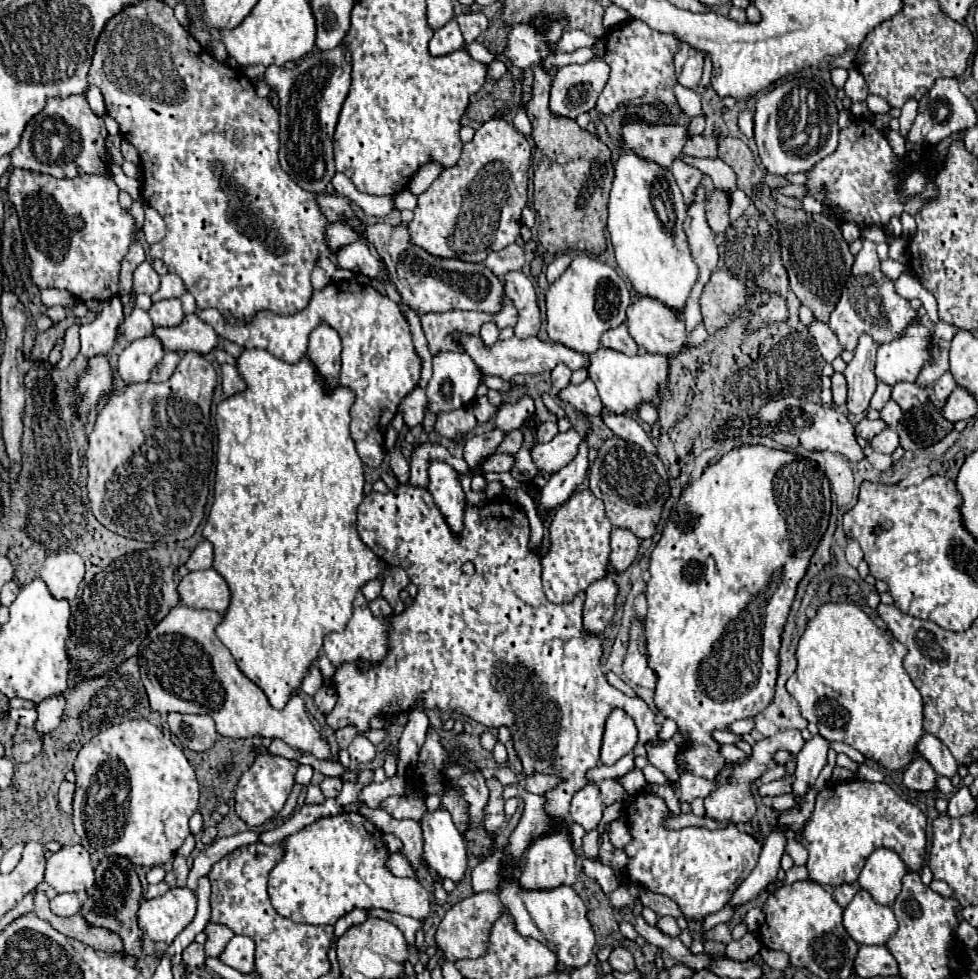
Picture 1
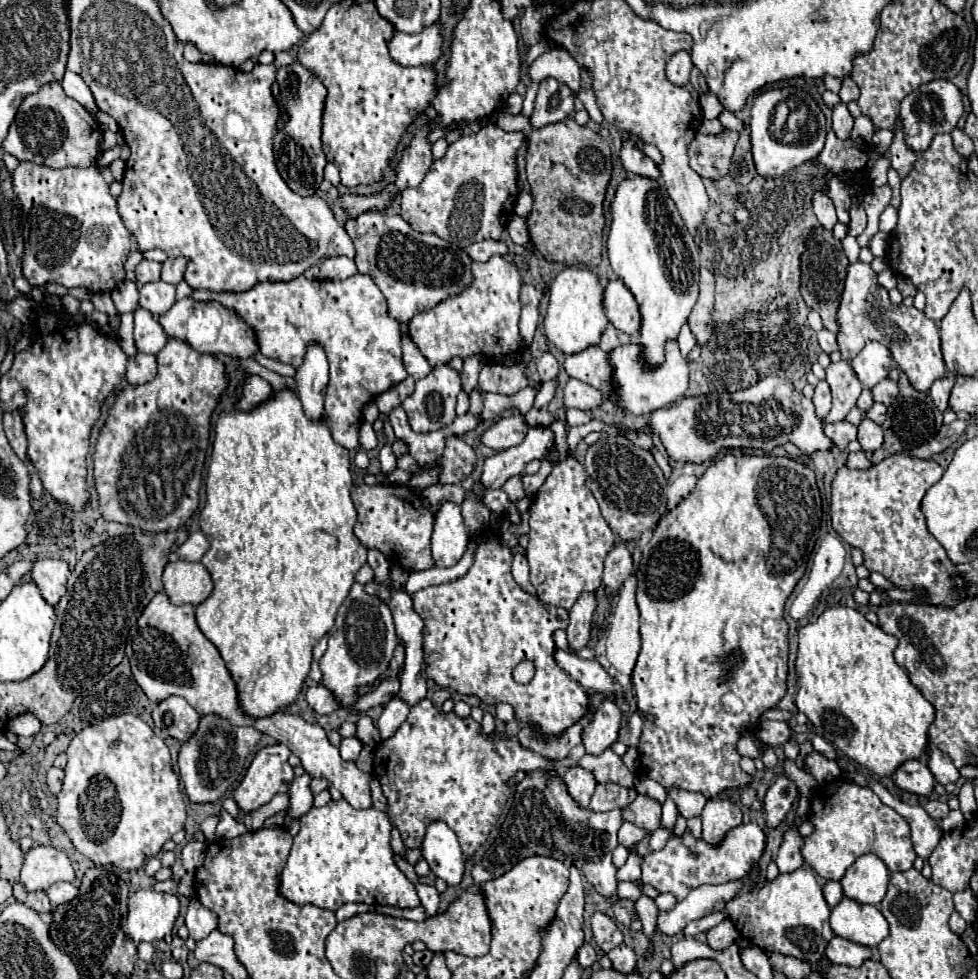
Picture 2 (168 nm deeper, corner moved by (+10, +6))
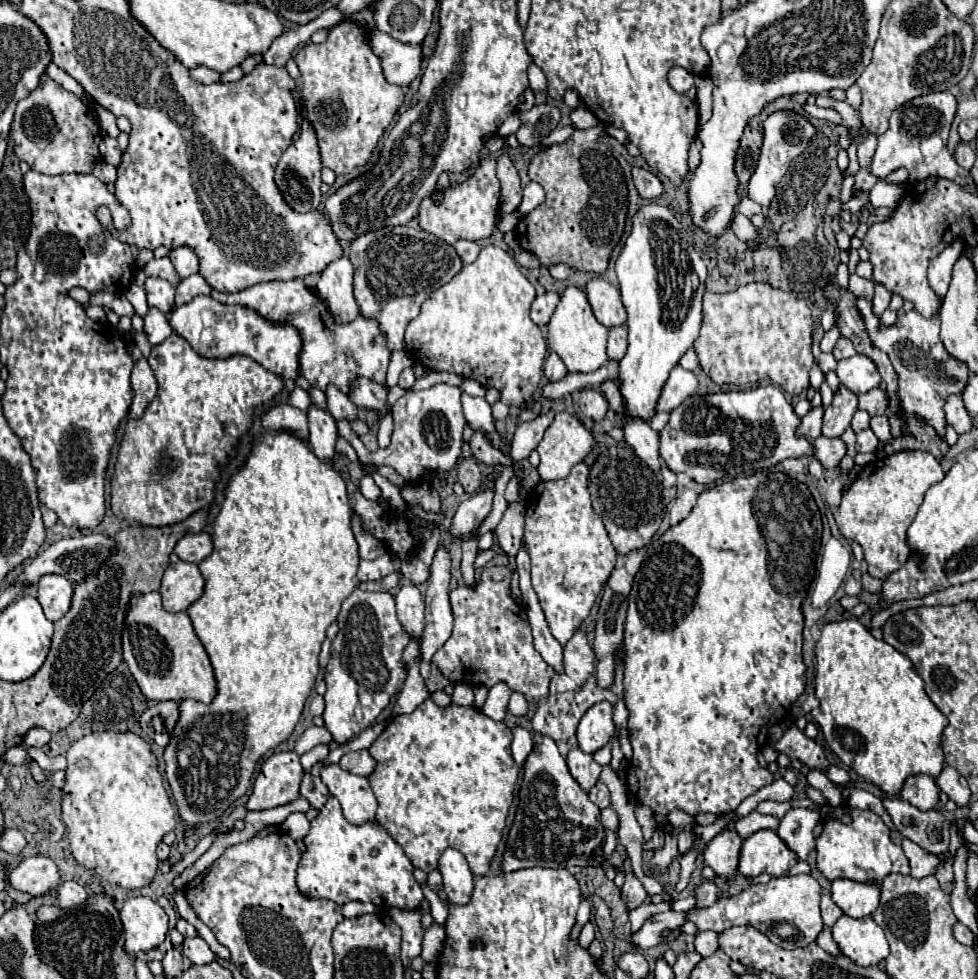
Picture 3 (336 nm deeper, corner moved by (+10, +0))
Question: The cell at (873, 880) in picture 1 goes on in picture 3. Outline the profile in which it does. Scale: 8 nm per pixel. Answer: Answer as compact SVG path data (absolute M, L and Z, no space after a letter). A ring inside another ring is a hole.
M836 879L832 883L832 899L840 905L844 915L862 919L878 909L880 889L882 887L878 881L860 883L852 879Z

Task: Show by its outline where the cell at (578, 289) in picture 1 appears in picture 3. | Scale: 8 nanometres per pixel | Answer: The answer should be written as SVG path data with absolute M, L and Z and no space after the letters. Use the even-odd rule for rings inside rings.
M568 285L564 293L560 295L560 303L548 323L548 347L554 351L566 365L570 373L582 371L590 373L600 369L608 357L606 357L606 341L608 341L608 327L596 321L592 307L588 303L588 297L584 289L576 285Z

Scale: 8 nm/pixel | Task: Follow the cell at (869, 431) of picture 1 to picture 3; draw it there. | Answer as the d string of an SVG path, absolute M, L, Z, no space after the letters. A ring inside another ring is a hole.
M820 435L820 437L814 439L814 445L816 445L814 457L828 469L838 467L840 459L846 455L846 443L840 437L824 437L824 435Z

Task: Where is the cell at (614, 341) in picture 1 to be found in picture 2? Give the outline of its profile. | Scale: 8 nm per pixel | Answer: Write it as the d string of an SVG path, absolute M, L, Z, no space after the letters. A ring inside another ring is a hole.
M608 323L608 327L606 327L606 331L604 331L604 335L602 335L598 347L600 347L602 351L610 353L612 349L616 349L616 347L620 347L620 345L626 345L626 343L630 343L630 341L632 341L630 335L618 331L612 323Z

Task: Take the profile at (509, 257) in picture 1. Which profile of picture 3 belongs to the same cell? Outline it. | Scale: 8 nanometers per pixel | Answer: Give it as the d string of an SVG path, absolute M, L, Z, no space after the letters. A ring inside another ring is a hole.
M458 241L454 247L464 263L474 263L480 255L480 245L474 241Z

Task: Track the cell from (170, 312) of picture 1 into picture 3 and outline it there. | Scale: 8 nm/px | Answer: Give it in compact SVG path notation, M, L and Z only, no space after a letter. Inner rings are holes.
M146 279L146 297L148 297L148 307L156 307L162 313L170 313L174 309L174 285L164 281L164 279Z

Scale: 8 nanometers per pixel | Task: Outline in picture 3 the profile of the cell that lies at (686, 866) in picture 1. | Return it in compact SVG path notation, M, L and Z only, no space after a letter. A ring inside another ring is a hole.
M766 829L766 831L756 831L748 839L742 841L738 871L744 877L758 877L760 873L768 873L772 877L780 877L794 863L796 863L796 855L784 845L784 841L776 835L776 831L768 831Z

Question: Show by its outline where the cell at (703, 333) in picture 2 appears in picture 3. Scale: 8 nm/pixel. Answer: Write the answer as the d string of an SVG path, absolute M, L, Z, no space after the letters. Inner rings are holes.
M752 283L744 285L732 293L704 293L704 321L698 339L694 341L694 349L700 359L700 367L710 375L714 383L732 383L746 385L756 381L772 381L780 385L790 395L802 393L810 387L808 373L814 363L812 355L812 315L806 301L795 297L790 292L770 287L768 283Z

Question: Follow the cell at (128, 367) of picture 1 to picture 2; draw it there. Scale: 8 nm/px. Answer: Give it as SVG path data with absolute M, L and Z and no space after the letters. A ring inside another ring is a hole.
M138 307L134 311L134 339L136 347L142 353L156 355L168 341L168 335L158 323L158 317L154 317L150 311L144 311Z

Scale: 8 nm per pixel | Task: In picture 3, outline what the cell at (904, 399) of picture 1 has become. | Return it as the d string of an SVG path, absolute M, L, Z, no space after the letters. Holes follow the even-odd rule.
M878 387L868 391L868 393L864 393L864 395L860 395L858 399L860 399L860 409L868 411L870 415L884 415L886 409L888 409L888 397Z

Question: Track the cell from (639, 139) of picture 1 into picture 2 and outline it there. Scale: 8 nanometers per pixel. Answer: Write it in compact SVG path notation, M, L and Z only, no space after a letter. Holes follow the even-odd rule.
M624 141L620 159L622 159L624 169L630 171L630 173L634 173L634 175L648 177L648 179L658 179L660 177L658 165L652 159L648 159L646 155L642 155L630 141Z

